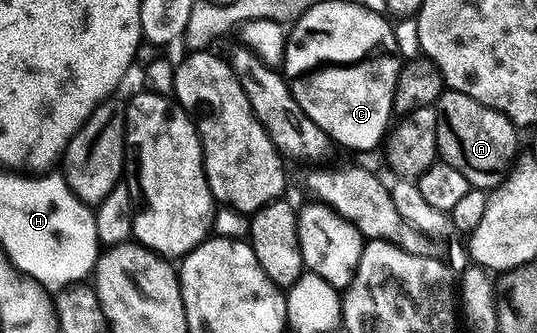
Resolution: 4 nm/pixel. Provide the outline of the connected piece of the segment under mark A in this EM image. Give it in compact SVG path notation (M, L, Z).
M450 89L440 95L437 110L438 158L453 165L453 169L461 169L472 188L490 189L503 182L521 151L520 128L511 123L509 117L497 113L497 109L489 109L489 105L481 105L481 101L473 101L473 97Z

